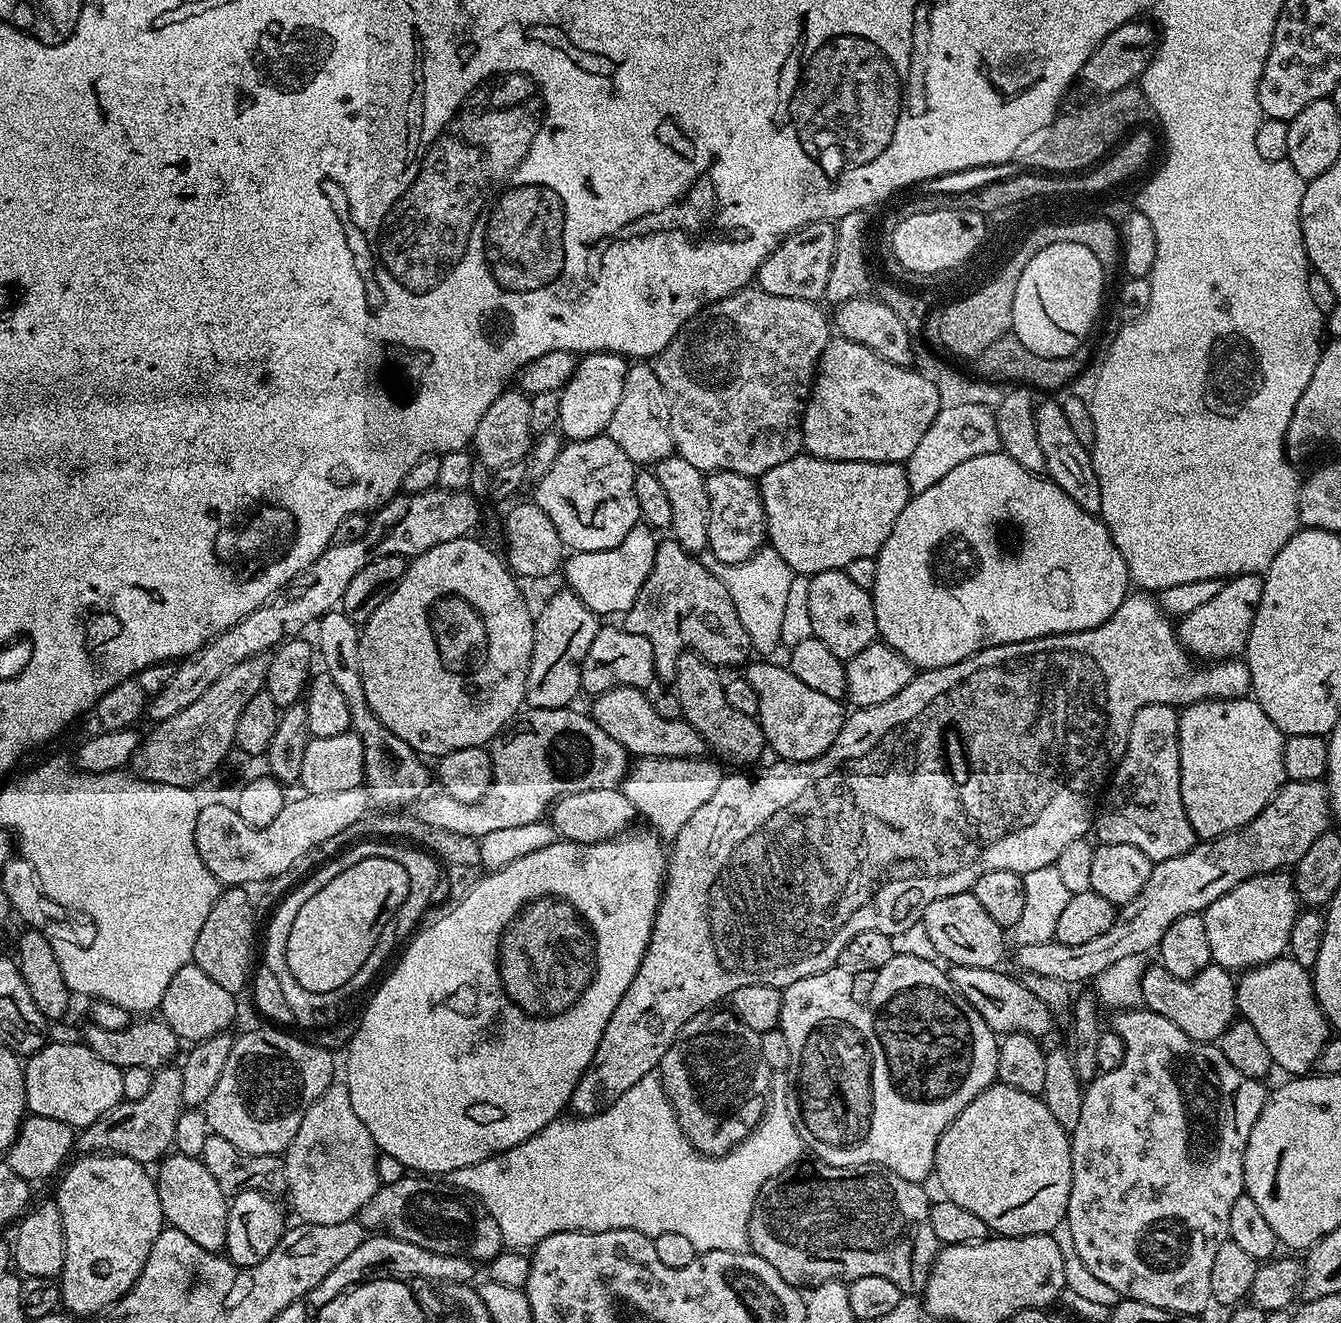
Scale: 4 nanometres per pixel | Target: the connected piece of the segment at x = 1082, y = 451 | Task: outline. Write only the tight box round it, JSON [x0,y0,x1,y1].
[1034,398,1102,513]

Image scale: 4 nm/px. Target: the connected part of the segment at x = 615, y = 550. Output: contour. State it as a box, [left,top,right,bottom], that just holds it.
[562,522,657,618]

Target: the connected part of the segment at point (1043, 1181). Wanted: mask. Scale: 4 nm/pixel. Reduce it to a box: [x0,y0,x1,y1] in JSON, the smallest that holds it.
[934,1082,1072,1236]

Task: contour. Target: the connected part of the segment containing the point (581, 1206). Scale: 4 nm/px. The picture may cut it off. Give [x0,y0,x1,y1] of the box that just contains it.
[446,1072,805,1253]

